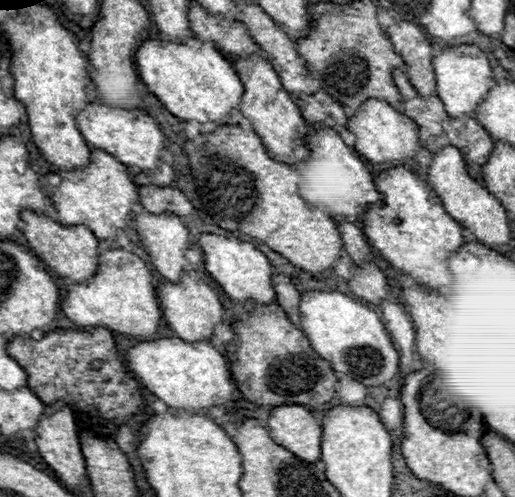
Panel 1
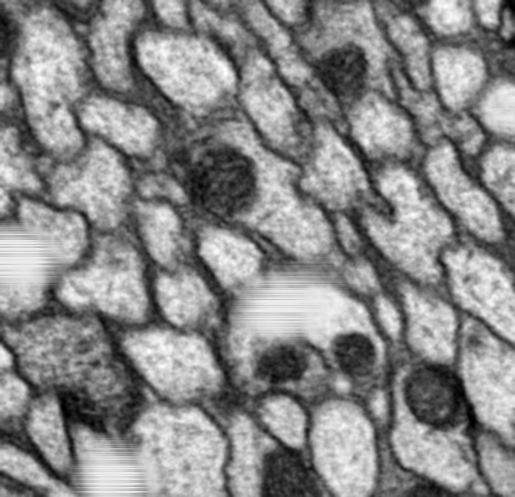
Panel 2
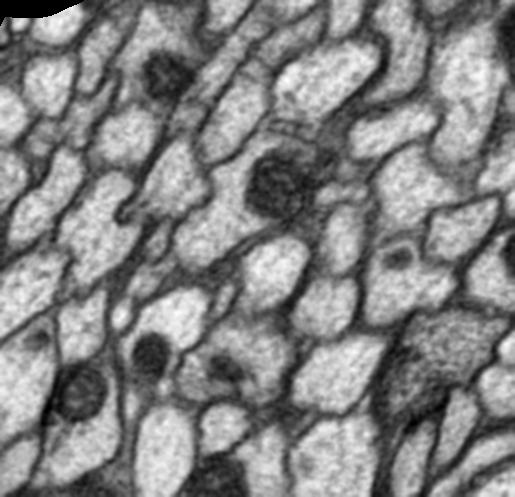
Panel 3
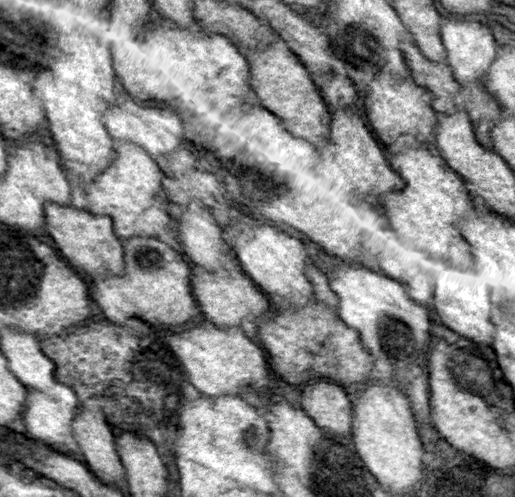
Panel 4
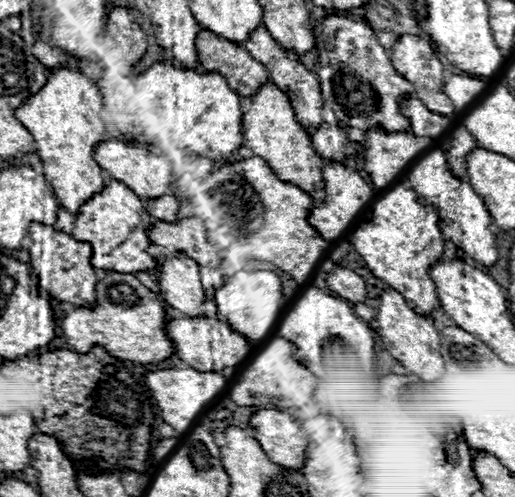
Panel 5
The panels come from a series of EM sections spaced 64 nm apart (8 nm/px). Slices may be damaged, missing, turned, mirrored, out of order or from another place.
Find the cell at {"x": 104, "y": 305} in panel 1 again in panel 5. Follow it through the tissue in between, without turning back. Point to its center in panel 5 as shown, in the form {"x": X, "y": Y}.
{"x": 129, "y": 321}

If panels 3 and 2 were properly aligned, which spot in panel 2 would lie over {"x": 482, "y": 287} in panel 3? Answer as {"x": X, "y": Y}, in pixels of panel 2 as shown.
{"x": 33, "y": 299}

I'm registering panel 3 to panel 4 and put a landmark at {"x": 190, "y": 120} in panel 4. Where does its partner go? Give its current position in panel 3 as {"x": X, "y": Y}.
{"x": 335, "y": 136}

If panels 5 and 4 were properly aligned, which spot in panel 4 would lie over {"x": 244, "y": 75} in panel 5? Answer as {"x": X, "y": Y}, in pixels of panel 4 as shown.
{"x": 252, "y": 39}

